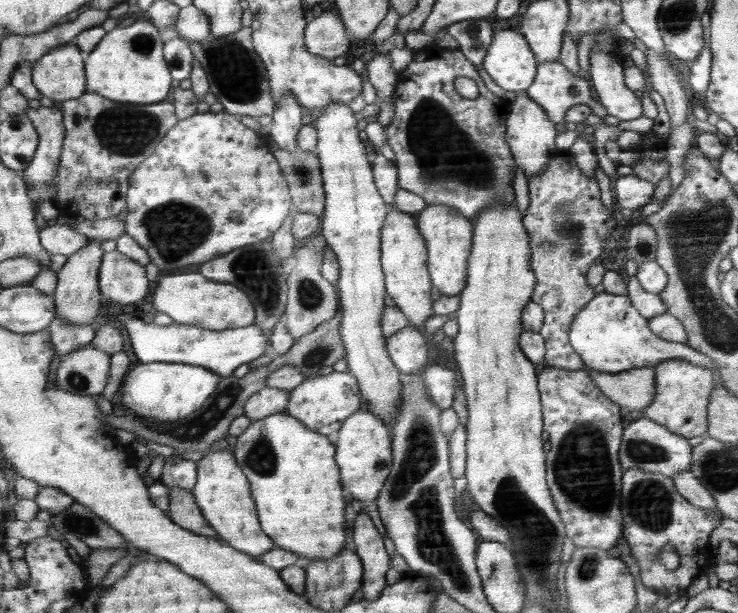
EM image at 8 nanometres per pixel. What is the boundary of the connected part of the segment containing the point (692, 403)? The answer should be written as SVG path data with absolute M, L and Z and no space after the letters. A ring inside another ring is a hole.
M684 359L660 361L655 369L658 393L641 417L666 426L668 430L674 431L676 435L683 435L686 439L705 436L709 424L707 411L711 405L711 394L720 382L715 378L714 371Z

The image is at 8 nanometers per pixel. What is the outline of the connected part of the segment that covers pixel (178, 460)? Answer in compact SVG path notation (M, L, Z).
M174 453L166 463L162 482L170 488L182 487L193 491L199 482L199 471L198 461Z

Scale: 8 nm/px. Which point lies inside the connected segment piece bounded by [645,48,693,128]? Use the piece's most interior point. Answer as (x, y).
(661, 78)

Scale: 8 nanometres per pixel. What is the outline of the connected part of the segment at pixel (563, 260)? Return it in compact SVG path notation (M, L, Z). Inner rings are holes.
M572 156L554 158L544 173L527 179L530 202L528 211L524 213L523 224L528 226L528 234L532 234L532 250L534 250L532 266L536 266L536 274L540 274L540 290L536 290L536 298L531 298L531 302L539 304L544 310L544 324L539 330L546 348L544 364L550 367L558 366L568 370L578 370L585 364L582 364L582 358L568 342L568 332L576 314L595 297L594 287L586 282L586 270L602 254L602 248L606 244L604 238L612 234L614 220L610 218L608 210L600 202L600 190L598 190L596 180L584 178ZM544 241L550 243L548 250L543 248Z

